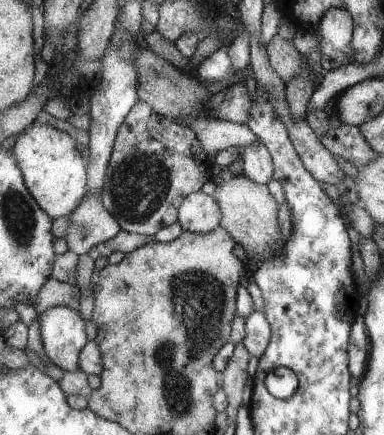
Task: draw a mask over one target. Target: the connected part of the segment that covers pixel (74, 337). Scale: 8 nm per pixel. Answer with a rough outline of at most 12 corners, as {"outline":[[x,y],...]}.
{"outline":[[68,306],[39,314],[46,357],[81,371],[86,322]]}

